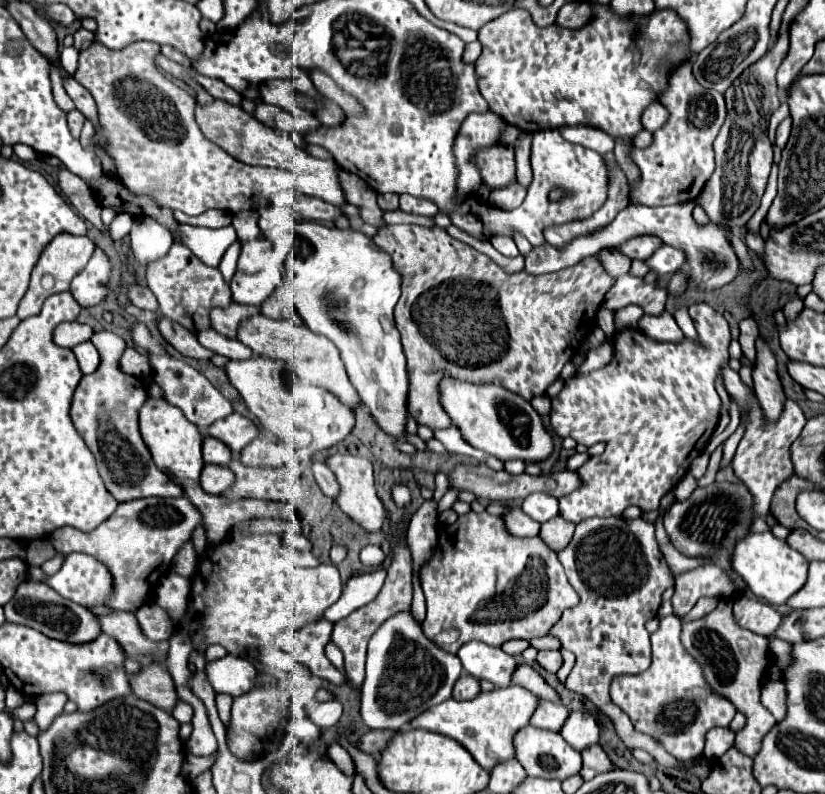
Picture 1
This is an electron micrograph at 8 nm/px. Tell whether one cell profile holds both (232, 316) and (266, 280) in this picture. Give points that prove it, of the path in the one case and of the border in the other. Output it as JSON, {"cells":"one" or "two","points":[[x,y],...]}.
{"cells":"two","points":[[232,300],[236,301],[237,303],[242,303],[245,305],[254,305],[255,307],[260,308]]}

